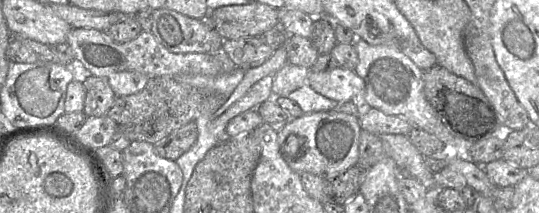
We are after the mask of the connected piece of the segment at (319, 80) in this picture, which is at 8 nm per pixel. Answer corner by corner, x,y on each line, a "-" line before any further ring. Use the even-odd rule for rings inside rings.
336,67
328,72
311,70
306,85
337,103
355,102
359,106
366,103
365,83
349,69

